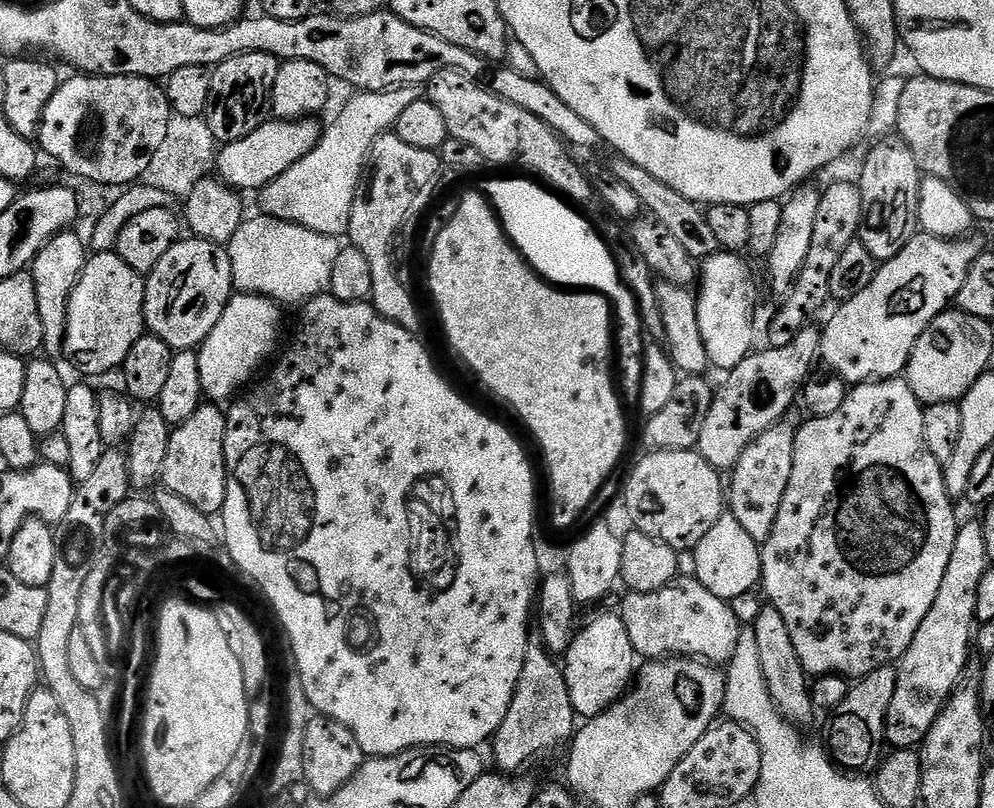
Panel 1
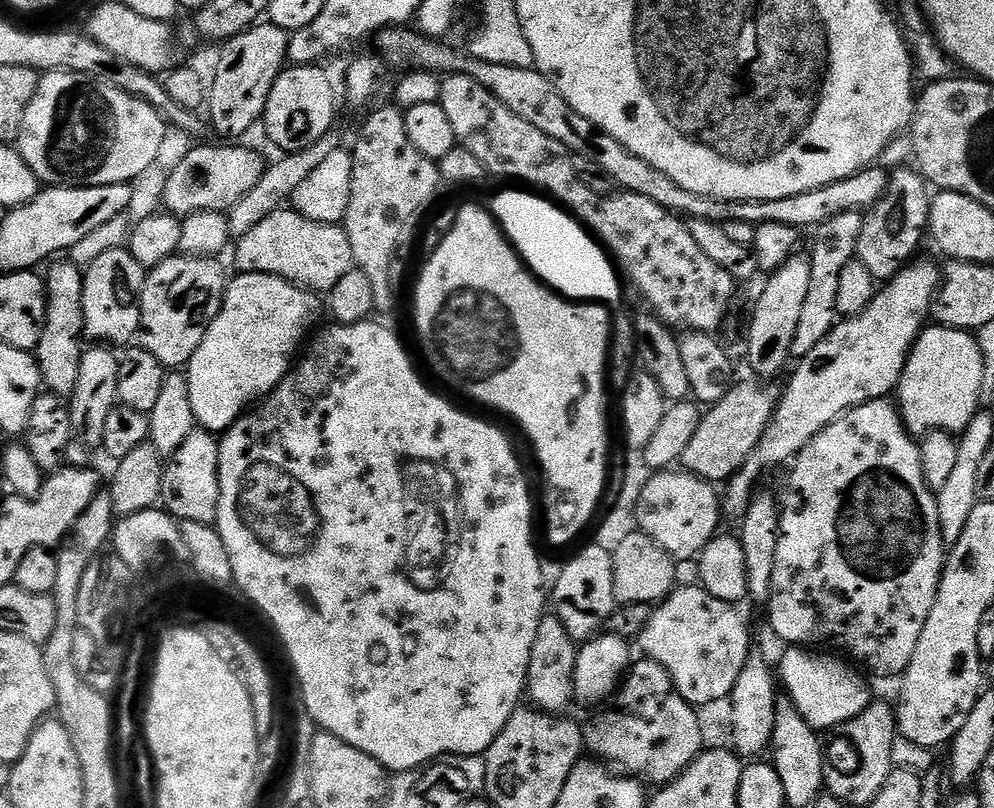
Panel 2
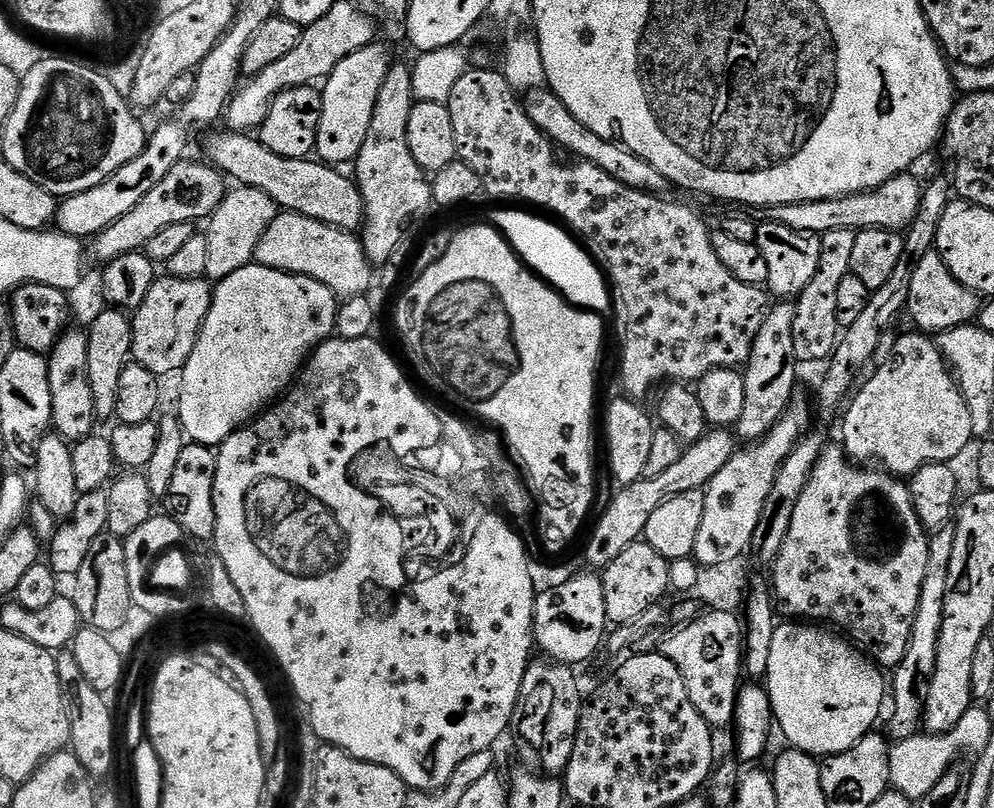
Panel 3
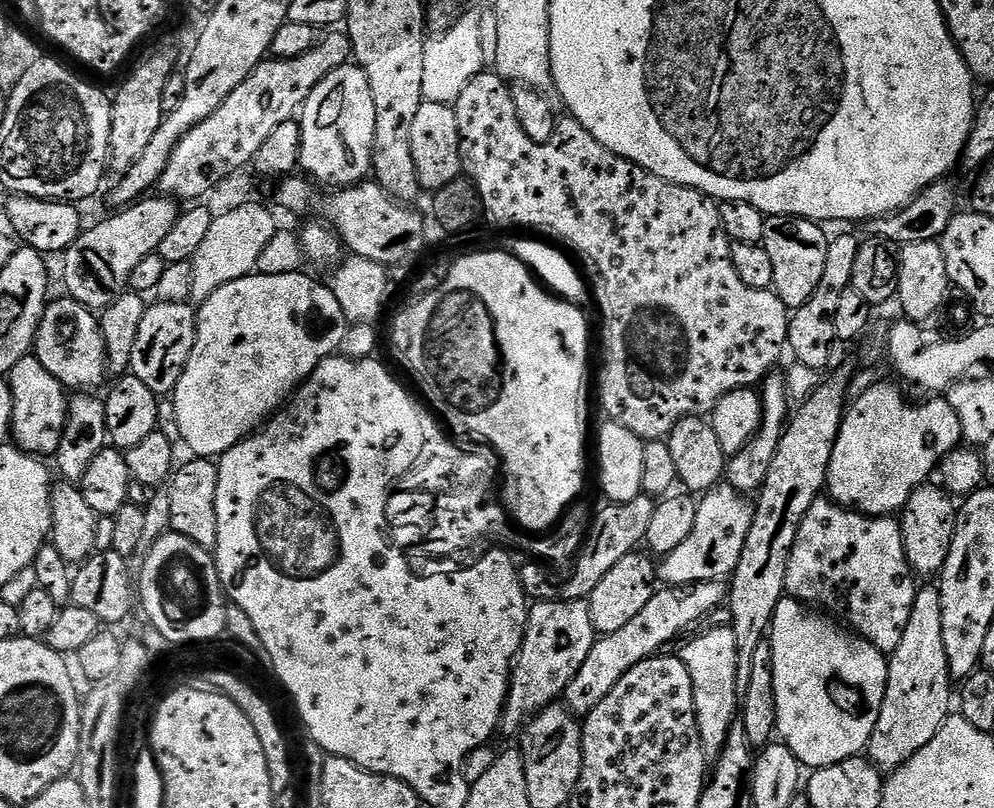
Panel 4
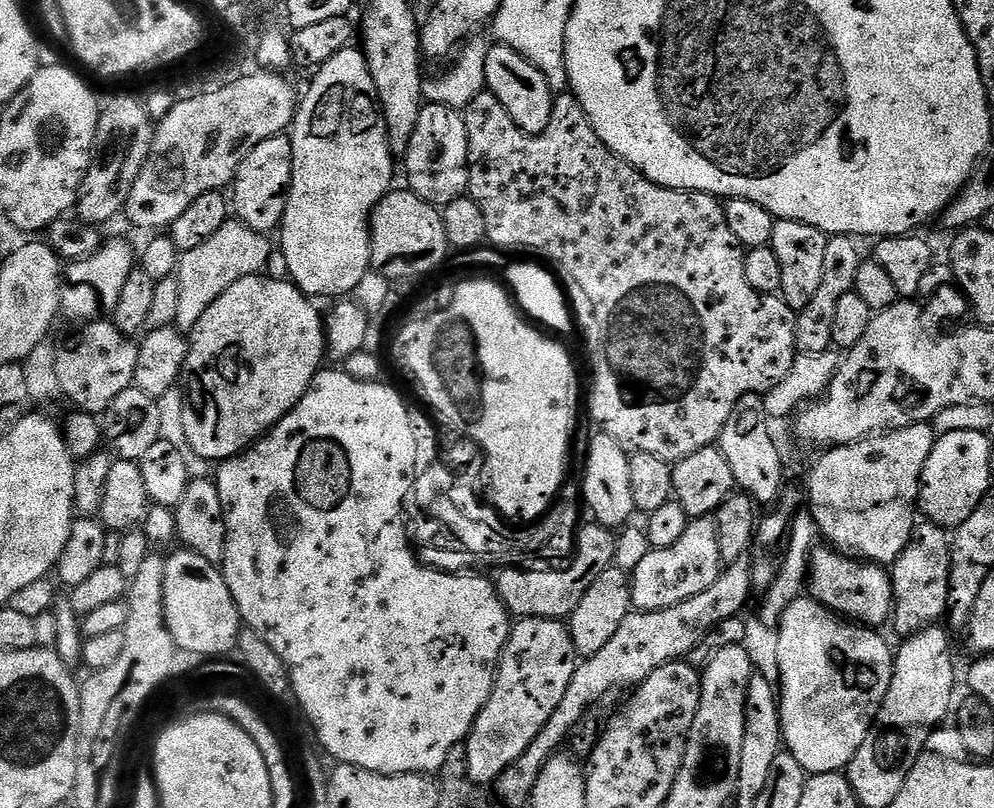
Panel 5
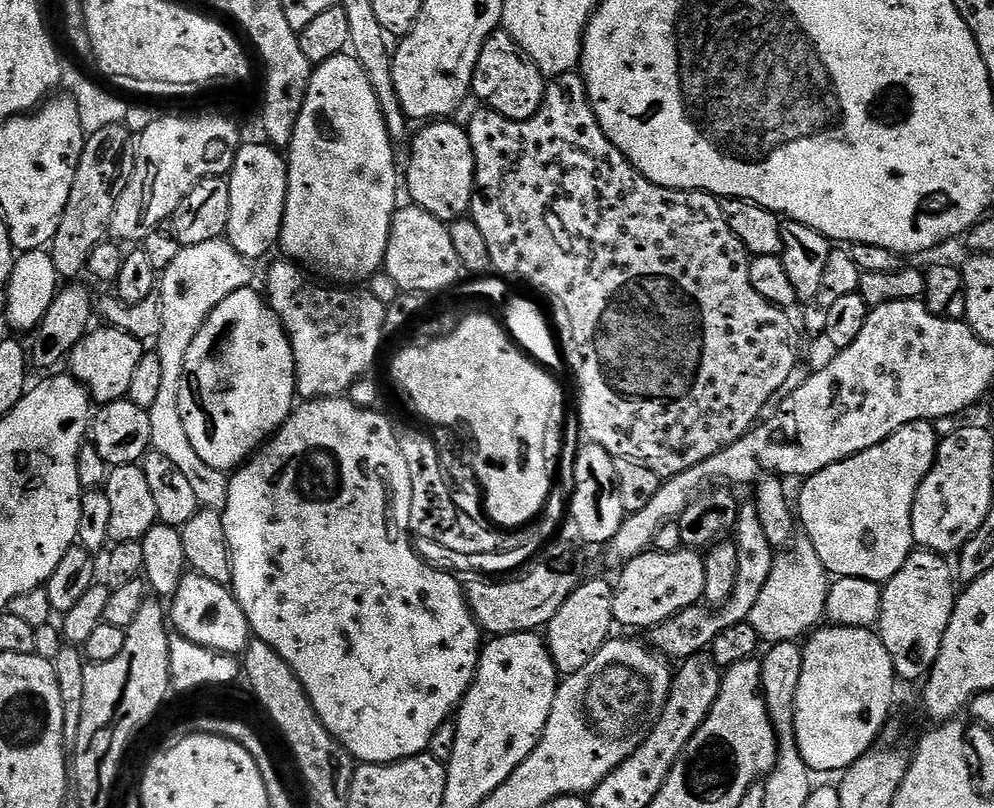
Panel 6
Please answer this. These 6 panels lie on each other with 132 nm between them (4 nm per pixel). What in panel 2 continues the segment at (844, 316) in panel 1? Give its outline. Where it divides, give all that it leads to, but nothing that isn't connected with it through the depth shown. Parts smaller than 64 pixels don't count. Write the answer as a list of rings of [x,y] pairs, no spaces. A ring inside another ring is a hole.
[[[913,259],[900,269],[900,273],[893,276],[877,291],[876,297],[862,310],[862,314],[841,319],[810,350],[810,354],[799,357],[796,369],[791,369],[792,377],[788,380],[788,385],[783,385],[780,393],[780,400],[776,404],[776,412],[770,418],[758,446],[748,455],[748,461],[737,470],[732,479],[727,481],[725,491],[722,496],[722,512],[725,517],[743,517],[744,511],[748,509],[754,493],[757,491],[756,483],[760,480],[760,475],[767,468],[776,468],[779,464],[787,465],[796,459],[805,446],[823,430],[830,422],[834,422],[843,412],[848,412],[852,408],[862,406],[871,400],[883,400],[891,397],[899,389],[902,370],[908,361],[908,355],[912,352],[912,346],[916,342],[929,319],[932,310],[932,300],[936,297],[936,290],[940,287],[942,279],[942,268],[932,260]]]

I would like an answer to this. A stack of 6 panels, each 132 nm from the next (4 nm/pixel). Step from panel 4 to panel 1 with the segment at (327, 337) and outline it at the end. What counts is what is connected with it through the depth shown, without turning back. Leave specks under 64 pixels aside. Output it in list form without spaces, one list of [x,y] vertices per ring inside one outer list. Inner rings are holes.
[[[241,292],[229,300],[226,310],[222,310],[222,318],[218,318],[218,326],[210,330],[198,349],[198,374],[202,378],[200,390],[209,401],[231,401],[249,383],[247,380],[263,366],[264,359],[272,351],[277,351],[280,311],[282,308],[279,303],[254,293]]]

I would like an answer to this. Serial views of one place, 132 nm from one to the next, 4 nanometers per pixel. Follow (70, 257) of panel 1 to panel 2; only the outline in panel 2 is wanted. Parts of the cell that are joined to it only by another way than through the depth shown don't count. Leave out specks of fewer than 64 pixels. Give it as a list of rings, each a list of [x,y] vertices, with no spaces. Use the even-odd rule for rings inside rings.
[[[57,259],[44,276],[44,288],[48,291],[46,306],[46,326],[42,338],[38,341],[35,358],[40,363],[40,379],[43,387],[55,396],[71,397],[74,382],[78,382],[78,362],[85,345],[80,344],[84,336],[84,315],[82,314],[82,290],[84,272],[82,268],[67,259]]]

